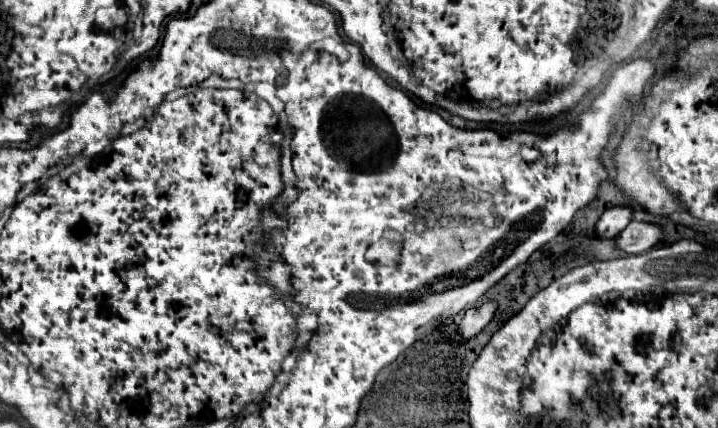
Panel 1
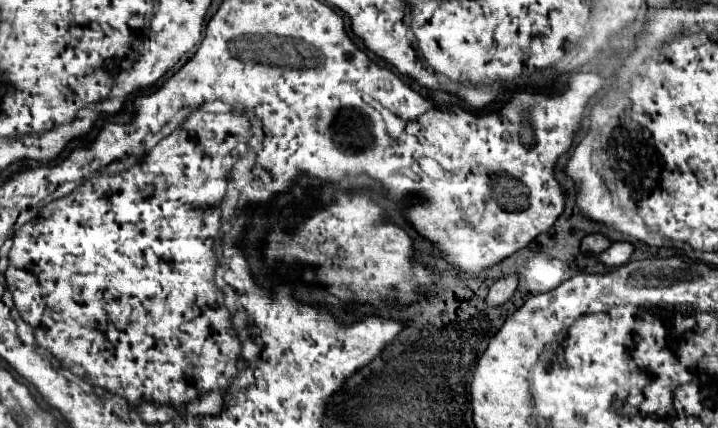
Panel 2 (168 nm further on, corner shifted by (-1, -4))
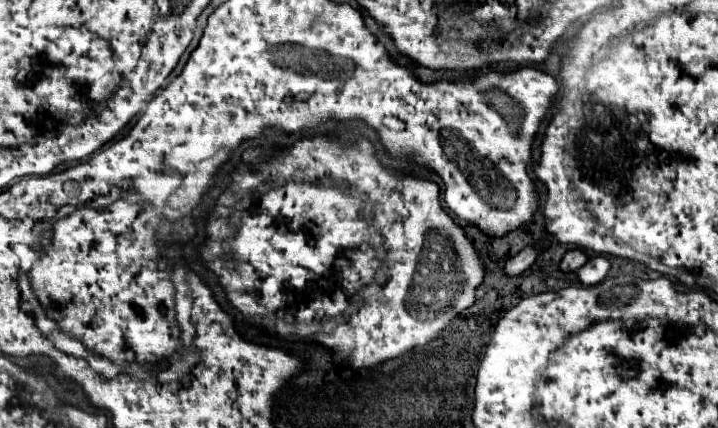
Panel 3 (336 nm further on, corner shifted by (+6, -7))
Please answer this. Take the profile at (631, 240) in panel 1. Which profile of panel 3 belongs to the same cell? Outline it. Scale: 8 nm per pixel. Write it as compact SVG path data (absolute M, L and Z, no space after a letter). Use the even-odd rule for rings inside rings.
M602 255L592 257L578 269L578 279L582 285L592 287L592 285L598 285L606 277L608 269L610 269L610 263L606 257L602 257Z

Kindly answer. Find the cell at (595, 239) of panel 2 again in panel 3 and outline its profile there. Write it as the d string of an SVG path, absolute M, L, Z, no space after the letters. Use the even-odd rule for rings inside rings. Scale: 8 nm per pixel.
M574 249L574 251L568 251L568 253L564 255L564 259L560 261L558 267L560 267L560 271L568 273L568 271L580 269L584 263L586 263L586 255L584 255L580 249Z

